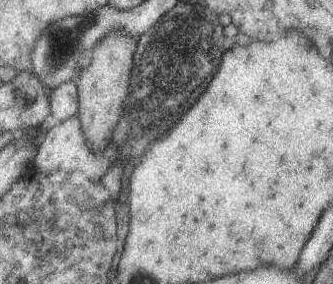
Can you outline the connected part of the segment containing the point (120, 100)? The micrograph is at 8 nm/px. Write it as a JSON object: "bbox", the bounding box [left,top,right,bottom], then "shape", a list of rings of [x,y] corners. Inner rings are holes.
{"bbox":[77,31,138,151],"shape":[[[110,31],[94,50],[89,54],[90,65],[81,70],[77,80],[79,93],[79,112],[84,137],[92,151],[102,151],[112,143],[112,131],[116,129],[122,113],[124,103],[131,93],[130,77],[132,77],[132,65],[134,65],[134,51],[138,43],[138,37],[132,37],[126,31]]]}

